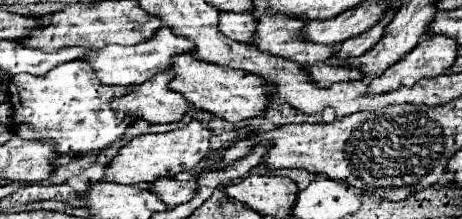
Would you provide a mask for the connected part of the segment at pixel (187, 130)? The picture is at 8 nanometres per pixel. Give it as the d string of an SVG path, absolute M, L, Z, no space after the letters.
M192 119L188 125L168 131L168 133L146 133L134 137L128 145L120 149L120 153L110 161L104 181L134 185L148 181L152 183L158 177L174 177L182 171L194 169L204 157L210 153L210 137L214 135L212 129L208 129L200 119Z

